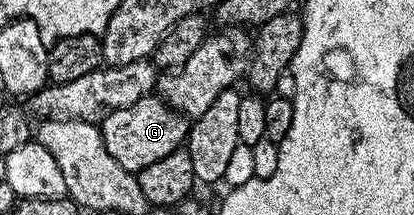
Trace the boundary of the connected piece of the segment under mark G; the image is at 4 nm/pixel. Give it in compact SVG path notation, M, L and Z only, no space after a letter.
M150 94L139 98L131 106L115 110L99 124L103 146L107 146L107 154L123 166L123 170L139 173L151 162L159 162L159 158L167 158L167 154L186 143L190 121L166 104L160 96Z

